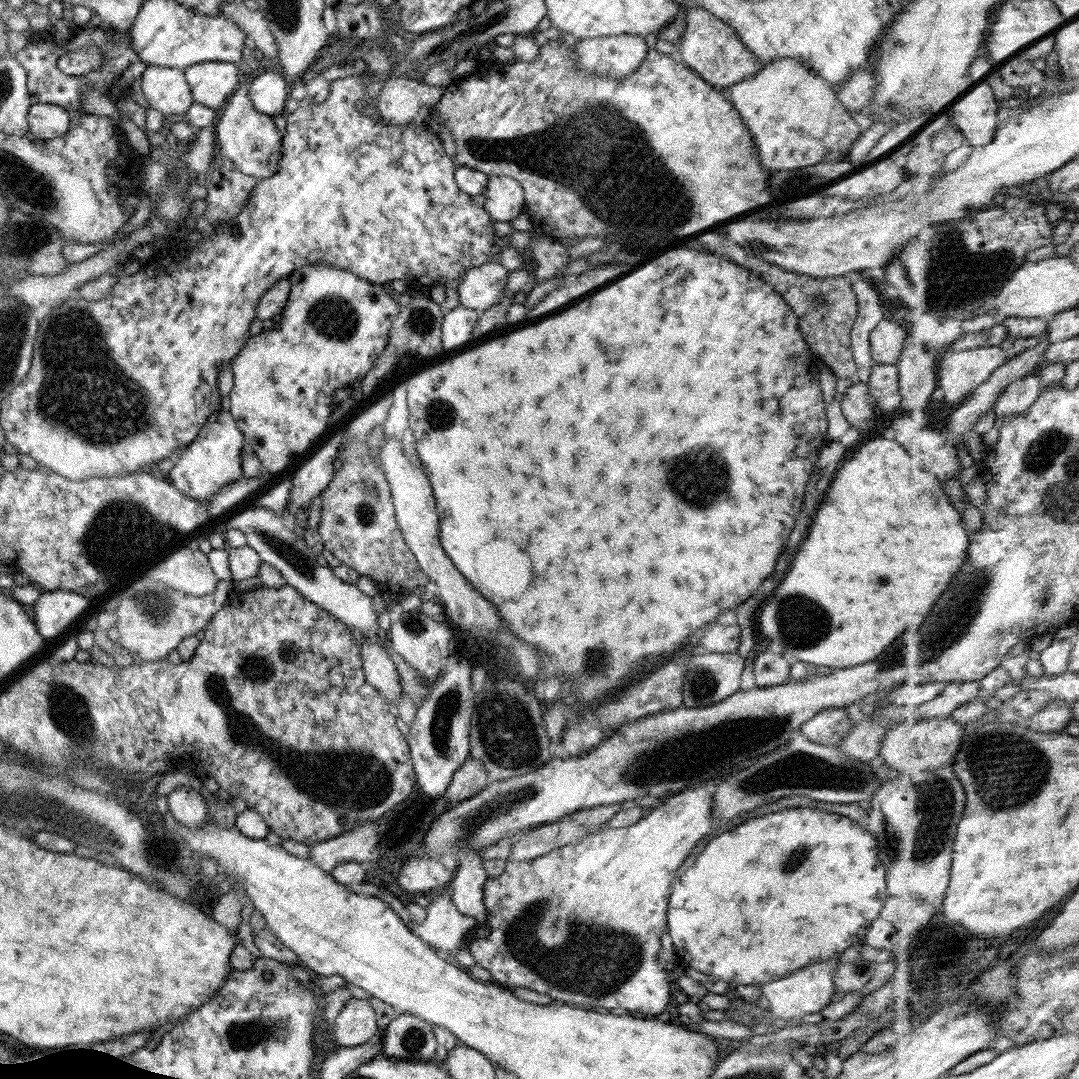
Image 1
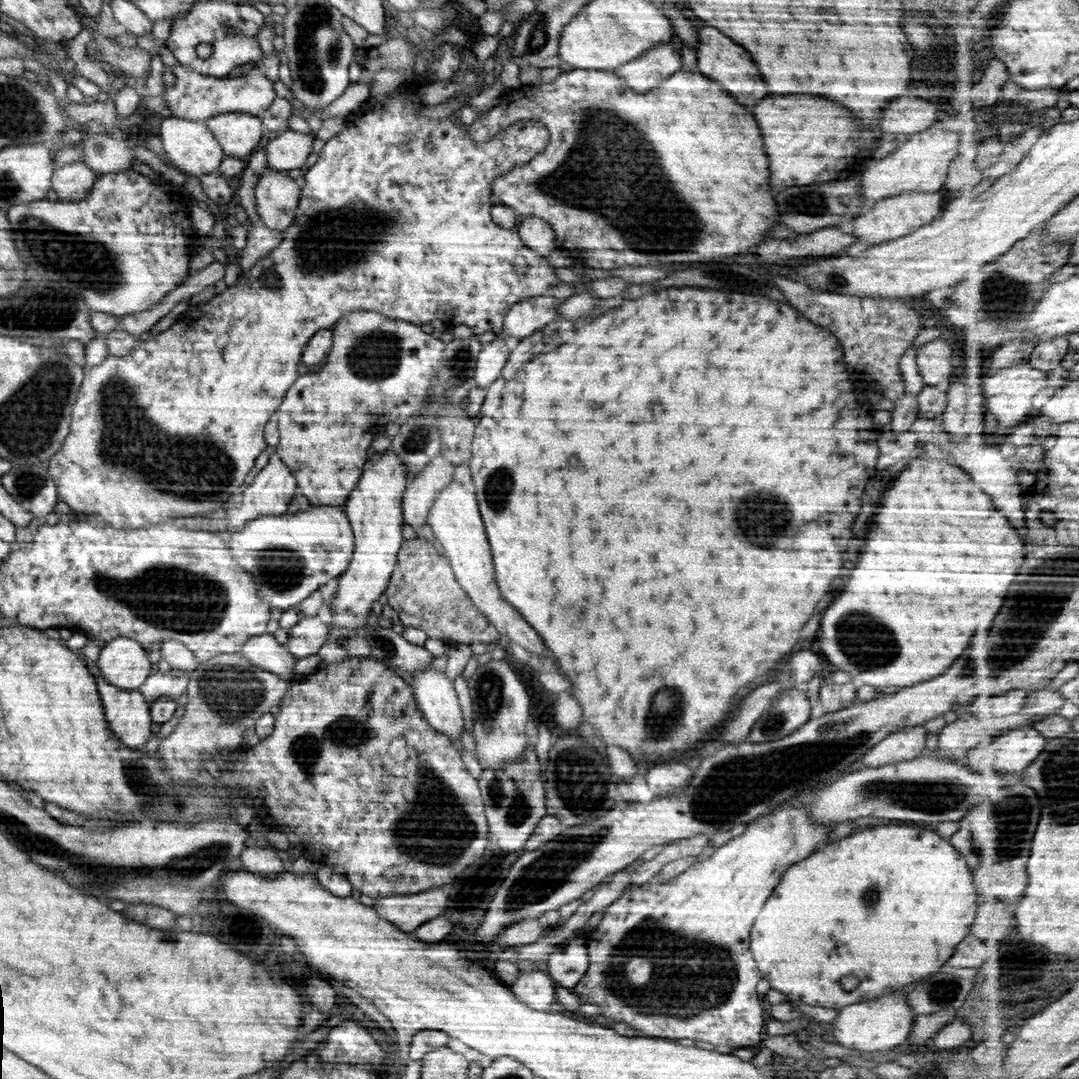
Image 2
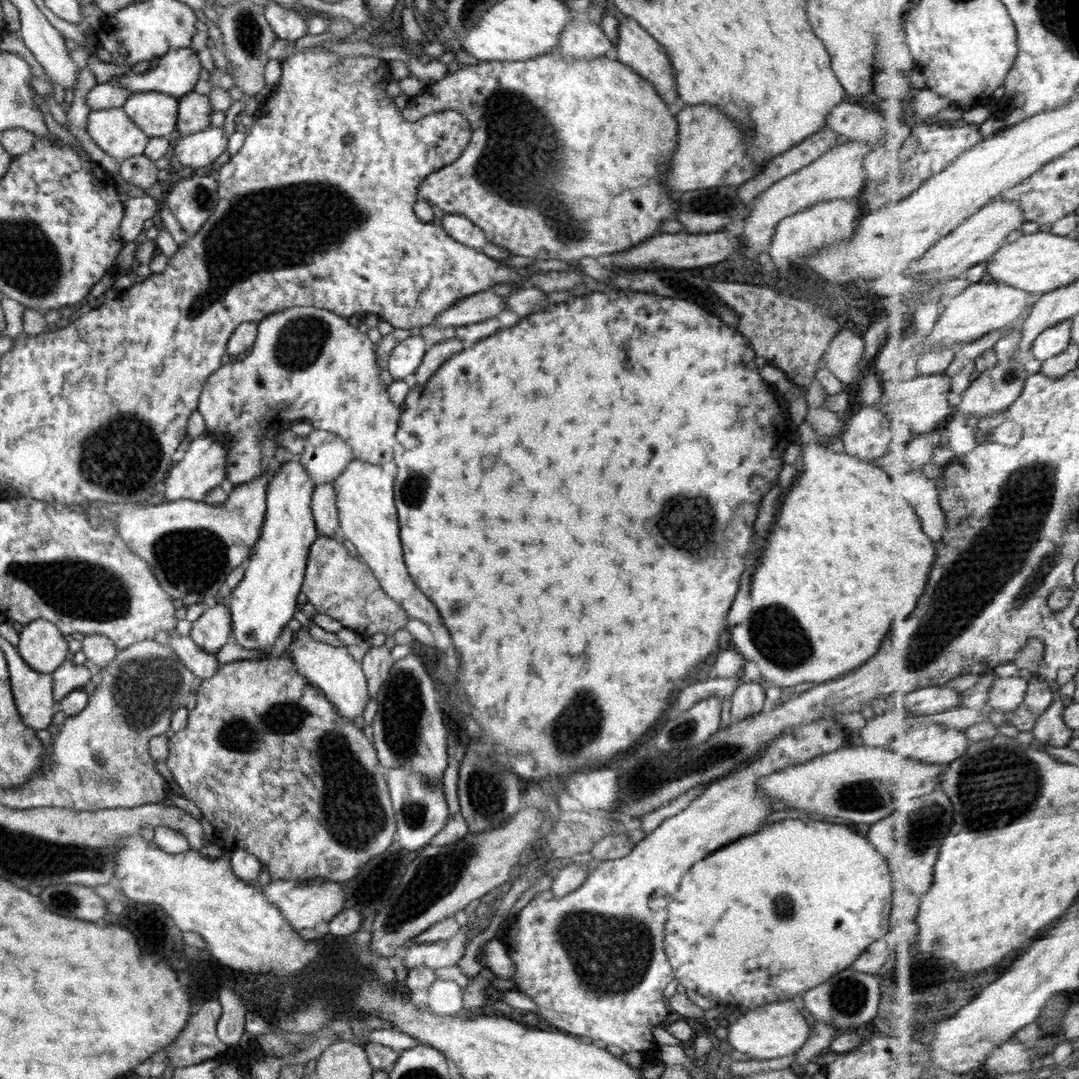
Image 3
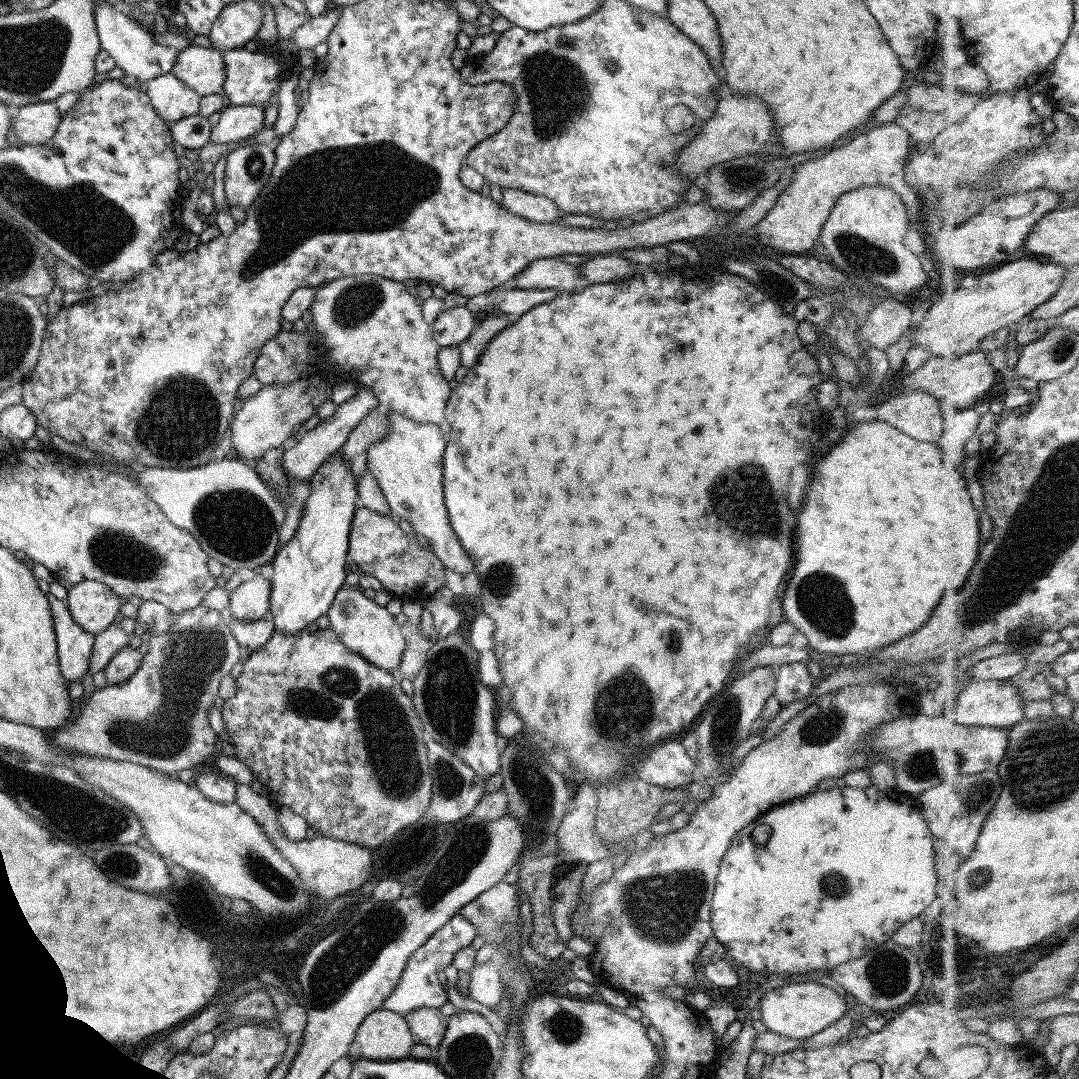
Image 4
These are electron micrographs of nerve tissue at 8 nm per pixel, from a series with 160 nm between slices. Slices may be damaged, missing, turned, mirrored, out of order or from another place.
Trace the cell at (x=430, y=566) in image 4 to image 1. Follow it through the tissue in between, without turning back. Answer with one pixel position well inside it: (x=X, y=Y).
(x=358, y=524)

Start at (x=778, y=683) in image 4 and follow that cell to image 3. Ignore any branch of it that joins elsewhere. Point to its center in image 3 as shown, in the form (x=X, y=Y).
(x=749, y=698)

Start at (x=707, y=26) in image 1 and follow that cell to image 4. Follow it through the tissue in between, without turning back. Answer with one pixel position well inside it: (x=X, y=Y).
(x=685, y=10)

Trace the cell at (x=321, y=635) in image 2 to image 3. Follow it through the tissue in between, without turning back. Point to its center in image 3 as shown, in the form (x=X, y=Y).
(x=213, y=632)

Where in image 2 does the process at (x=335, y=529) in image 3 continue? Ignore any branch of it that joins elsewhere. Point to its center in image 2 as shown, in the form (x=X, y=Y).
(x=420, y=496)

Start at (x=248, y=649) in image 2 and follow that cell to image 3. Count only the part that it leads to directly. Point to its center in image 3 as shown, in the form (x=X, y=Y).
(x=204, y=664)

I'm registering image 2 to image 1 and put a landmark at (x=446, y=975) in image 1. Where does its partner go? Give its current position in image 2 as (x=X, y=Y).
(x=539, y=1023)

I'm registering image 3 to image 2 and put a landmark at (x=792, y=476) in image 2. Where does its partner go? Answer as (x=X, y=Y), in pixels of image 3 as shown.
(x=712, y=475)

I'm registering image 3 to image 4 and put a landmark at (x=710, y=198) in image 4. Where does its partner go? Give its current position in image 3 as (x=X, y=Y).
(x=654, y=228)

